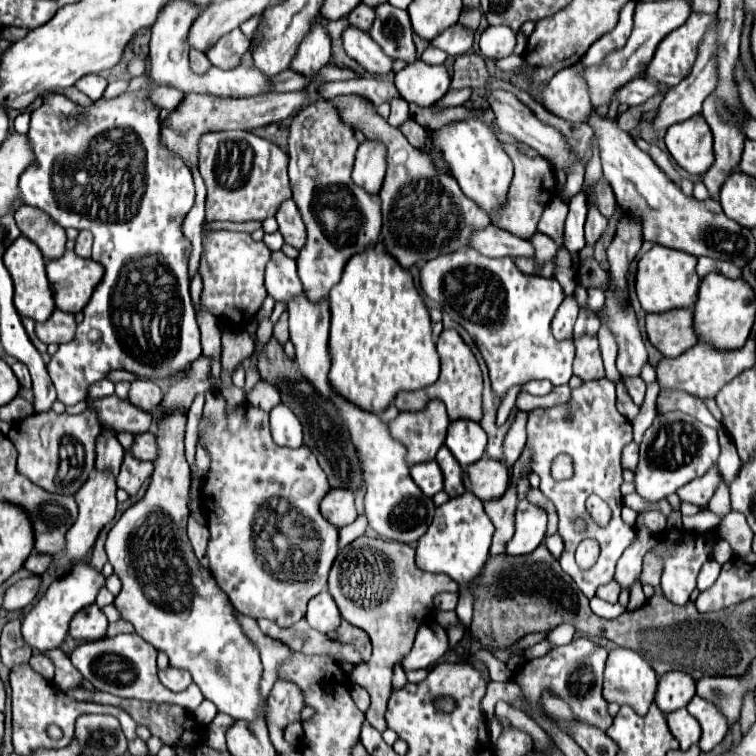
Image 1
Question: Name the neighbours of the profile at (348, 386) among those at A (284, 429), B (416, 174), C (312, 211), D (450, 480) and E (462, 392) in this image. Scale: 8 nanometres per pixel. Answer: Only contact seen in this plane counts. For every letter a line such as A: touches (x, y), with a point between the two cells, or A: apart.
A: apart
B: touches (394, 257)
C: touches (345, 265)
D: apart
E: touches (424, 386)

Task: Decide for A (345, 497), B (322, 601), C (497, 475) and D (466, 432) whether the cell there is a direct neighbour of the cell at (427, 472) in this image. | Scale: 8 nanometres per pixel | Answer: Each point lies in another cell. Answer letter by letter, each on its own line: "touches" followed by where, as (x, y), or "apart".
A: apart
B: apart
C: apart
D: apart

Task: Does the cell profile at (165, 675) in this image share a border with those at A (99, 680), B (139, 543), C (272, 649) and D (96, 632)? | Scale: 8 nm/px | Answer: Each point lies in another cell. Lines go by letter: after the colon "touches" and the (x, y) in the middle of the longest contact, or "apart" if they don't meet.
A: touches (166, 686)
B: touches (182, 669)
C: apart
D: apart

